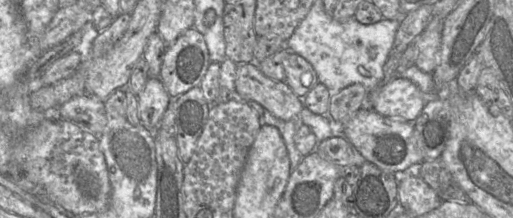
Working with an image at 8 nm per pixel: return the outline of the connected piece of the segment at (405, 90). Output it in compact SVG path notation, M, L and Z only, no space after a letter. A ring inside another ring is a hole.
M395 76L378 88L372 109L382 116L413 123L426 101L427 96L412 81Z

